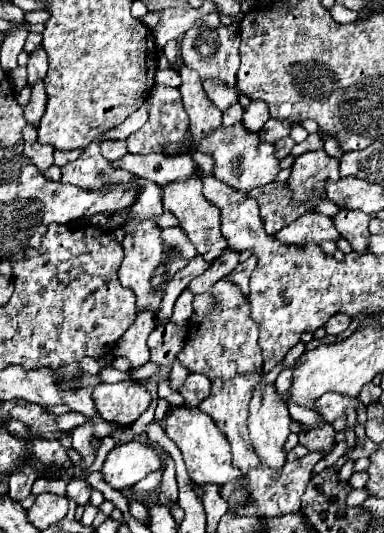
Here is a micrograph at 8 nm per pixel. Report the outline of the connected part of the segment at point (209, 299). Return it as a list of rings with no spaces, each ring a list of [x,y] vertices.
[[[219,280],[205,294],[195,296],[193,316],[189,320],[189,338],[185,348],[177,354],[179,362],[189,370],[203,374],[211,380],[211,396],[207,396],[199,410],[209,414],[219,430],[227,436],[233,450],[233,464],[243,470],[243,474],[259,466],[259,456],[255,456],[255,448],[247,430],[247,412],[253,386],[261,380],[263,360],[259,356],[259,324],[251,320],[249,300],[235,288],[235,284]]]

